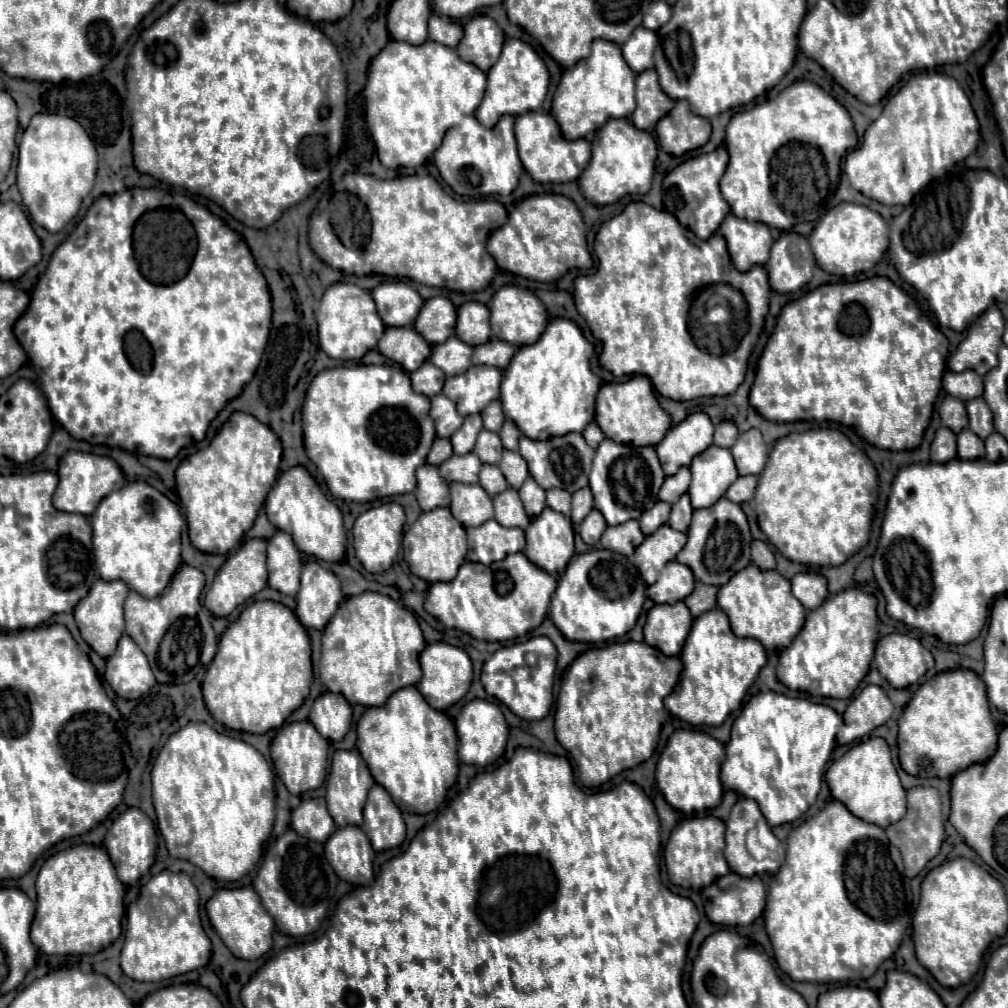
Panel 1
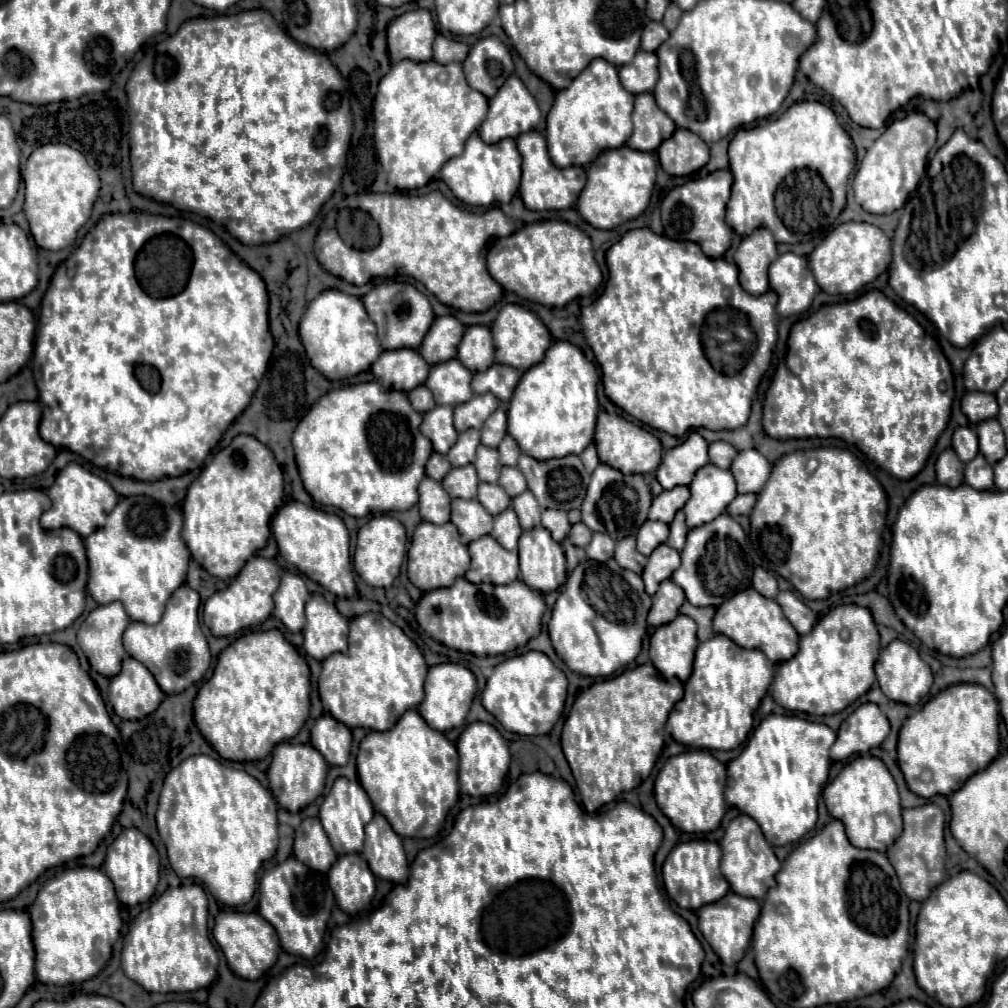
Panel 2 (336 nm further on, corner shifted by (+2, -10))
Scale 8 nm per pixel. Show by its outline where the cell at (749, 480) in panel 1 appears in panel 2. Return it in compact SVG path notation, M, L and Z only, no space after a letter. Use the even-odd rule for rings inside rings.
M736 495L736 499L728 505L728 513L732 517L738 517L738 515L748 515L752 511L756 503L756 495Z

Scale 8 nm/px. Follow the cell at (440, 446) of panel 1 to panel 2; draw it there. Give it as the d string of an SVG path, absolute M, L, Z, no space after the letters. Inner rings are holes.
M432 453L432 457L428 459L426 463L426 475L436 479L436 481L442 481L444 475L450 471L450 463L446 459L446 455L440 455L440 453Z

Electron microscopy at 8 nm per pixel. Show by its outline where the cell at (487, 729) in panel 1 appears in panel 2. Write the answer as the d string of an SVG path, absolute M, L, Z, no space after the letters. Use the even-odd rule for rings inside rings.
M470 723L462 735L456 741L456 749L460 755L460 791L472 797L482 797L482 795L492 795L500 789L504 775L508 773L510 765L510 751L506 745L506 739L492 727L490 723Z

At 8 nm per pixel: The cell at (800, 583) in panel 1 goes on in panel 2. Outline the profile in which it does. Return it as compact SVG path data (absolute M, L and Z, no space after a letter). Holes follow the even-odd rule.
M780 591L776 601L782 607L786 619L796 627L800 635L806 635L808 631L812 631L816 623L816 613L808 605L804 605L802 599L798 599L792 591Z

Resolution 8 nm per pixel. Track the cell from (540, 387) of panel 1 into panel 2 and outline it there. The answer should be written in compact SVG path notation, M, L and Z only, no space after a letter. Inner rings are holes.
M554 341L546 357L522 375L508 405L508 433L518 441L522 453L540 461L580 455L594 437L596 383L598 373L584 353L568 341Z

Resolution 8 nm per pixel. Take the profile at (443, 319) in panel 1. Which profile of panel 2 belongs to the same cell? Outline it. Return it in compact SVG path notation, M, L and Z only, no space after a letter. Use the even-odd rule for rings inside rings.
M454 315L436 317L418 351L420 355L424 355L424 361L428 365L448 361L456 357L456 349L462 339L462 333L464 333L464 325Z

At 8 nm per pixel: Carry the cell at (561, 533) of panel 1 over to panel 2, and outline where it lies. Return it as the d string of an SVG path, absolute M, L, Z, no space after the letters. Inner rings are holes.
M534 527L532 531L524 531L518 543L518 557L520 557L520 575L522 581L528 583L528 587L540 593L548 593L564 585L566 581L564 549L560 543L552 539L552 535L548 535L548 531L544 531L544 527Z

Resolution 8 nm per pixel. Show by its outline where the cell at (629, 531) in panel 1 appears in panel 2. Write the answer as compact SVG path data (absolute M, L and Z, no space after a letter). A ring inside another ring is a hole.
M620 539L620 541L616 543L614 559L616 559L616 563L620 563L620 567L630 569L630 571L634 571L634 573L638 573L638 575L642 573L644 565L646 565L646 561L648 561L644 555L640 555L640 553L636 551L636 539Z

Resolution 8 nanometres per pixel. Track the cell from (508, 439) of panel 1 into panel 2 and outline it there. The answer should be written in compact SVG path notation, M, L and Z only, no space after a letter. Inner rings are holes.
M506 435L498 447L498 453L500 453L500 463L502 465L510 465L510 467L516 467L516 461L518 461L518 455L520 455L520 447L518 443Z

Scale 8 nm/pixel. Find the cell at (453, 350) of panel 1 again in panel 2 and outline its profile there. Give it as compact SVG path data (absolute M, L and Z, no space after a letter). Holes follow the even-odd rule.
M448 359L448 363L436 363L430 369L426 387L432 391L438 405L458 405L474 397L470 387L472 371L464 367L458 359Z

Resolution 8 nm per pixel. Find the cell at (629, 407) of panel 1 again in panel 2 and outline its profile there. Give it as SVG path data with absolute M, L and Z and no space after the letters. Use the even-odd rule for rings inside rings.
M600 411L600 415L598 415L594 445L598 449L598 457L602 463L608 463L610 467L616 467L618 471L624 471L624 473L640 473L640 475L652 473L660 465L662 451L664 451L658 437L654 437L646 429L626 421L624 417L606 413L606 411Z

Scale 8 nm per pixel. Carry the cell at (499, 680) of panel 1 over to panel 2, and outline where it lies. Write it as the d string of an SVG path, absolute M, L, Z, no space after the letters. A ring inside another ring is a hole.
M538 651L510 657L494 667L486 689L482 691L482 705L492 713L508 731L518 735L546 735L558 721L566 701L566 675Z

